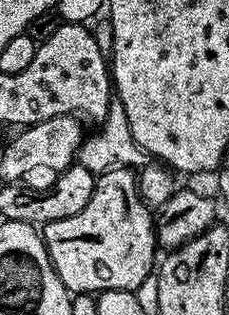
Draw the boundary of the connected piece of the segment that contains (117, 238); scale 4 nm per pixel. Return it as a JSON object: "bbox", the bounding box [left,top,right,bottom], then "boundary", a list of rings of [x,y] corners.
{"bbox":[41,168,159,295],"boundary":[[[129,168],[108,170],[106,174],[96,175],[91,200],[87,200],[87,204],[80,212],[75,212],[75,216],[67,216],[67,220],[44,223],[41,239],[45,241],[47,256],[51,256],[51,264],[59,280],[63,280],[70,295],[96,295],[103,290],[135,292],[139,284],[154,273],[155,259],[159,254],[154,211],[141,198],[134,171]]]}

